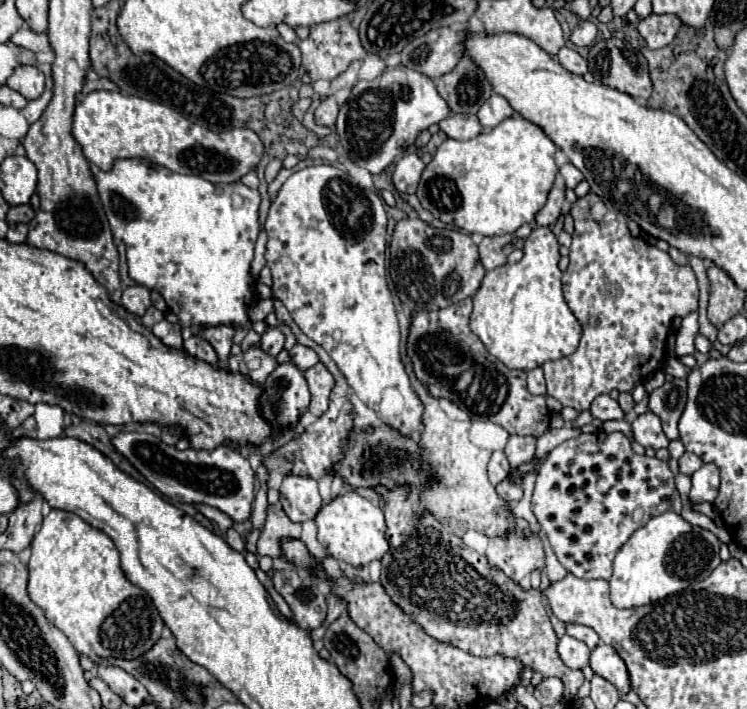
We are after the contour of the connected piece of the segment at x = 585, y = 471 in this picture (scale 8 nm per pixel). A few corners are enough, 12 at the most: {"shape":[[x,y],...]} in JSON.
{"shape":[[623,433],[541,463],[531,509],[559,563],[609,579],[673,503],[669,465]]}

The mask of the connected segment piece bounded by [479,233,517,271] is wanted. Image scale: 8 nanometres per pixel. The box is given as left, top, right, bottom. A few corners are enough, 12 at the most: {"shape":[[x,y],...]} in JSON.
{"shape":[[515,235],[483,237],[481,263],[487,271],[505,265],[503,245],[515,243]]}

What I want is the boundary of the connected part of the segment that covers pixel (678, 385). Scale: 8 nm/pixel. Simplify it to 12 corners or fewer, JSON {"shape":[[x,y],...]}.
{"shape":[[669,379],[651,391],[649,409],[667,439],[679,439],[685,409],[685,379]]}

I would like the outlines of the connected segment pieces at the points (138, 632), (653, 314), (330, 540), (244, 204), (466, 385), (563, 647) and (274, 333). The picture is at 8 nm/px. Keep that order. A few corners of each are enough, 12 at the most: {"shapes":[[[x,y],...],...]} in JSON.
{"shapes":[[[51,509],[29,597],[91,659],[161,639],[151,597],[99,529]],[[597,195],[571,205],[563,295],[583,327],[543,365],[547,395],[589,409],[665,365],[697,311],[689,265]],[[353,489],[323,505],[317,539],[353,567],[389,549],[381,507]],[[139,159],[93,171],[129,277],[243,327],[259,191]],[[465,299],[411,321],[433,397],[511,435],[549,429],[545,397],[469,329]],[[569,635],[559,639],[559,657],[571,669],[589,665],[589,647]],[[277,327],[261,335],[261,349],[271,357],[283,351],[285,335]]]}

